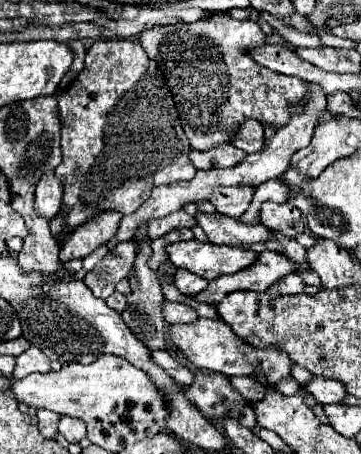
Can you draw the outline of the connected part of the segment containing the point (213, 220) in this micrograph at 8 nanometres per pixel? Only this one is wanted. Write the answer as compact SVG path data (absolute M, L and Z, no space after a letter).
M199 213L197 223L203 227L205 235L215 245L229 245L229 247L243 247L243 245L255 245L265 243L271 239L271 231L267 227L259 225L245 225L239 223L233 217L221 215L221 213Z

